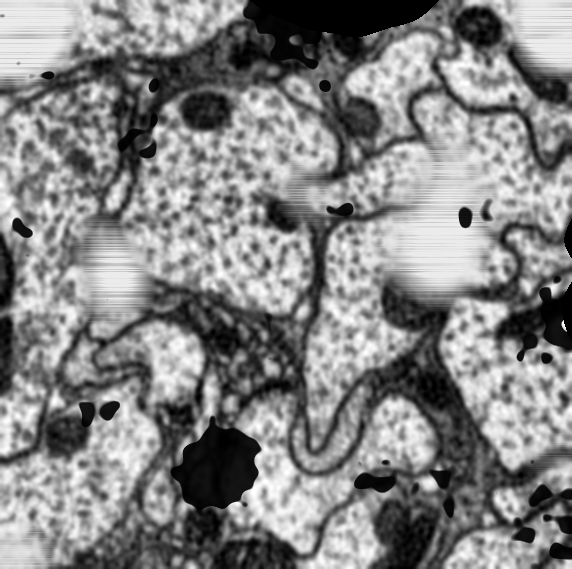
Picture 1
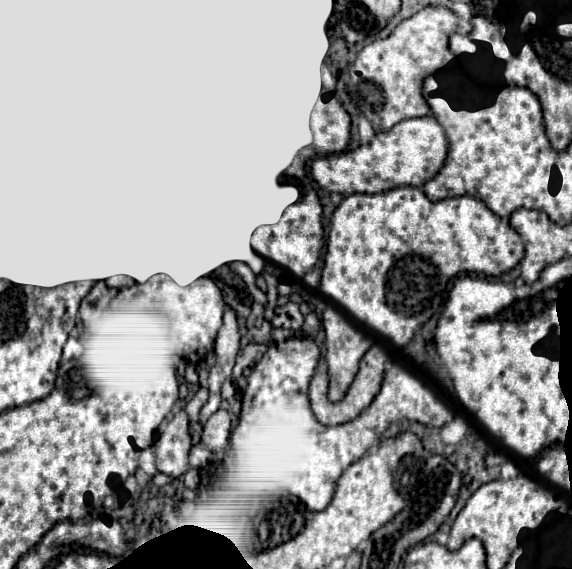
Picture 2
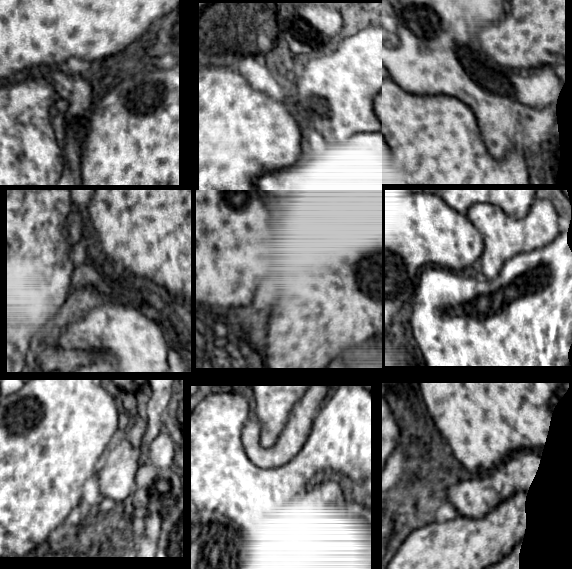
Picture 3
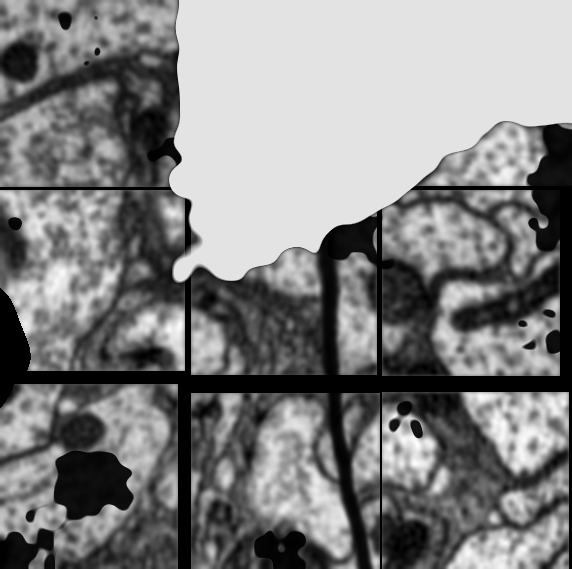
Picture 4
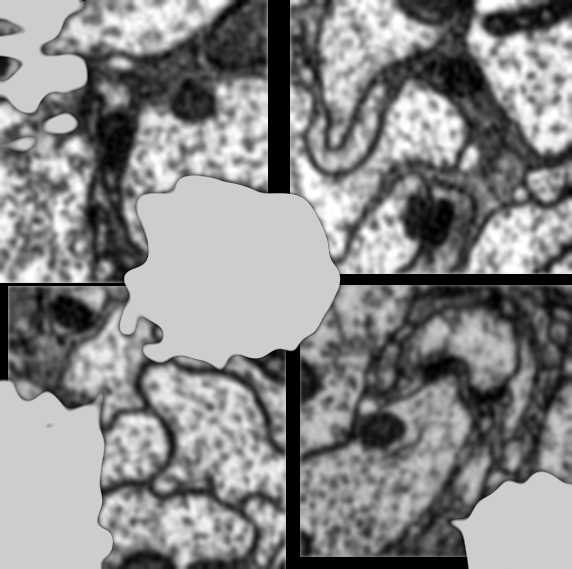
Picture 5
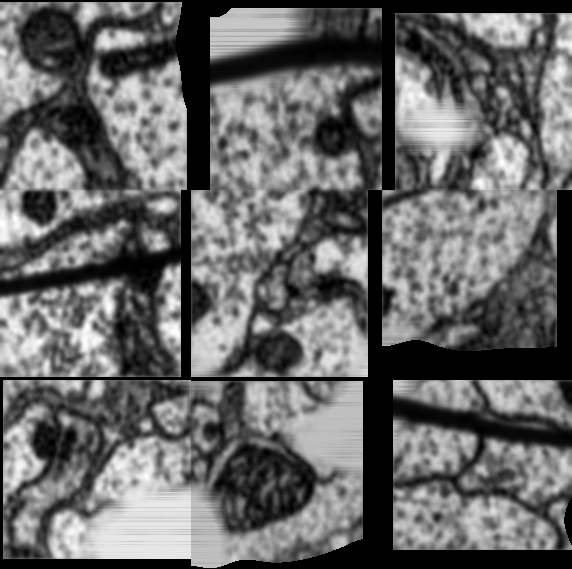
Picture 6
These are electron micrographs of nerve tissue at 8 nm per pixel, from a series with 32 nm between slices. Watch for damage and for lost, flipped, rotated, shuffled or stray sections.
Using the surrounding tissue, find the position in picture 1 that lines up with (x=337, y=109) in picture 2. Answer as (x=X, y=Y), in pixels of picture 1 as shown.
(x=329, y=132)

